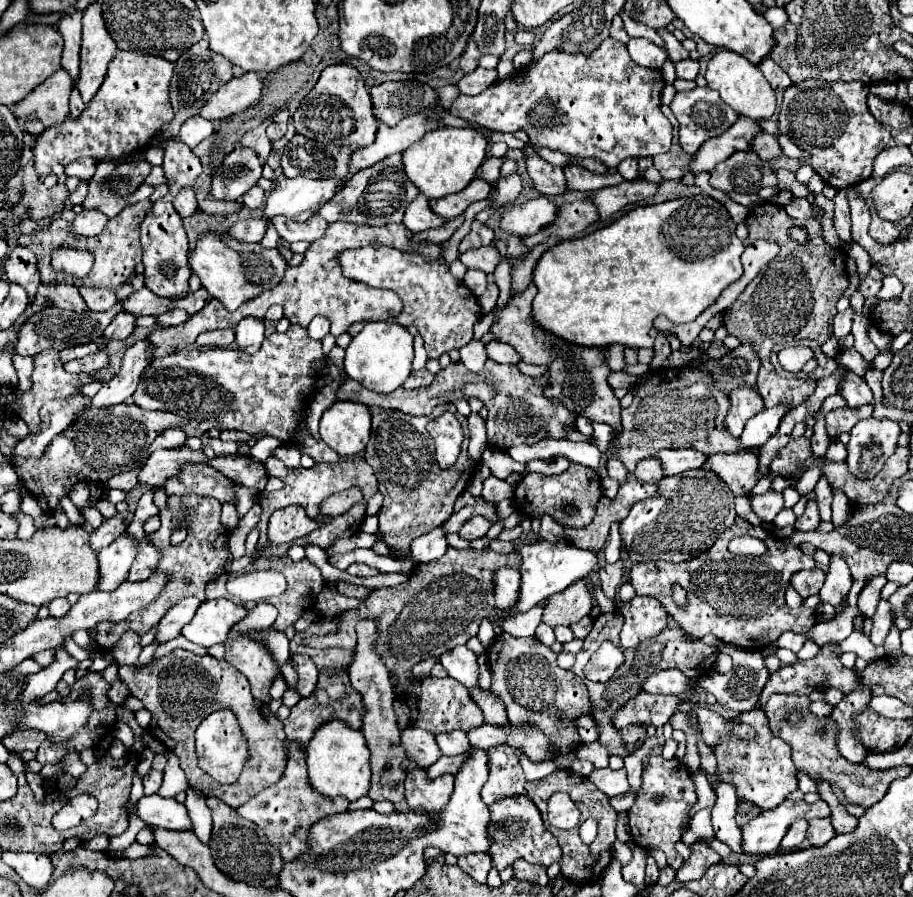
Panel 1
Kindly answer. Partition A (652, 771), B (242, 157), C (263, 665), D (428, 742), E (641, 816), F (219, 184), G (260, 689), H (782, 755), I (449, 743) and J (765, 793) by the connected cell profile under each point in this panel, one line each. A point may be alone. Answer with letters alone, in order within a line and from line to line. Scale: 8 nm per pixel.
A E
B F
C G
D
H J
I

